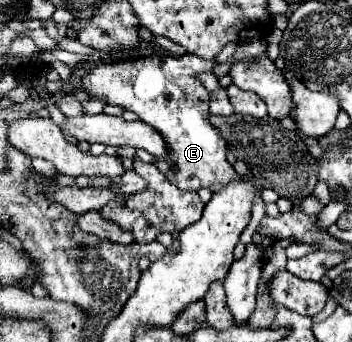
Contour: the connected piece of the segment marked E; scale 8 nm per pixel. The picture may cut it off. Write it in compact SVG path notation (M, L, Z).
M153 53L147 57L127 57L95 63L87 75L83 75L83 93L91 99L101 99L107 105L119 105L133 111L143 123L157 129L167 143L169 155L155 157L157 169L183 191L199 191L201 187L213 193L231 181L235 169L227 163L227 143L209 123L209 93L197 79L197 73L211 71L215 61L205 61L197 55L171 57Z

